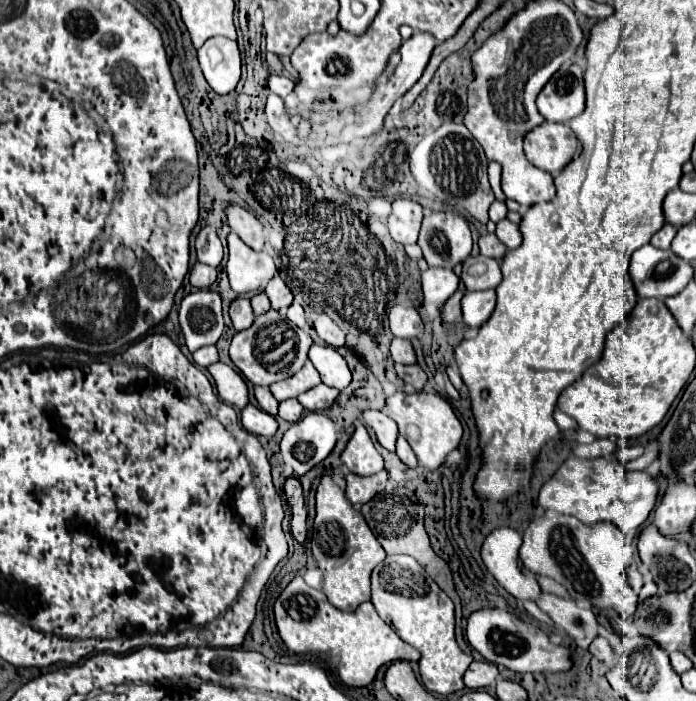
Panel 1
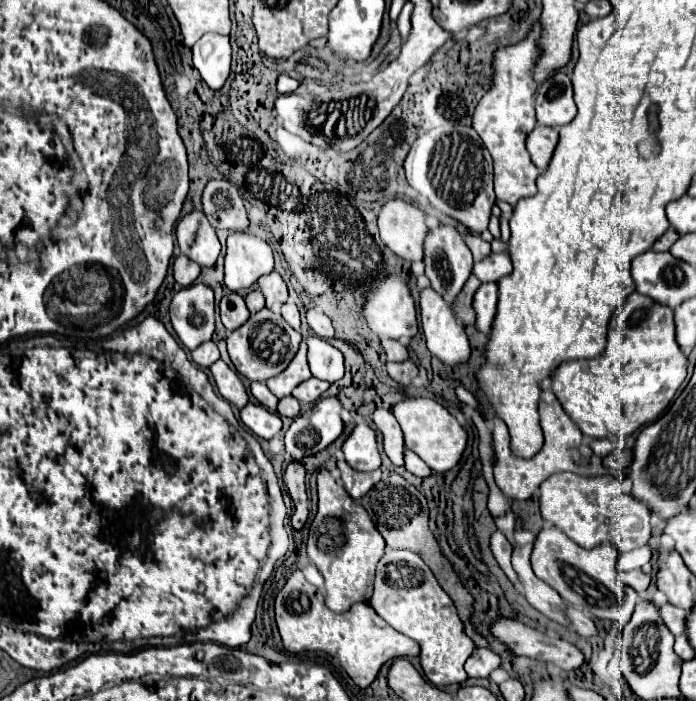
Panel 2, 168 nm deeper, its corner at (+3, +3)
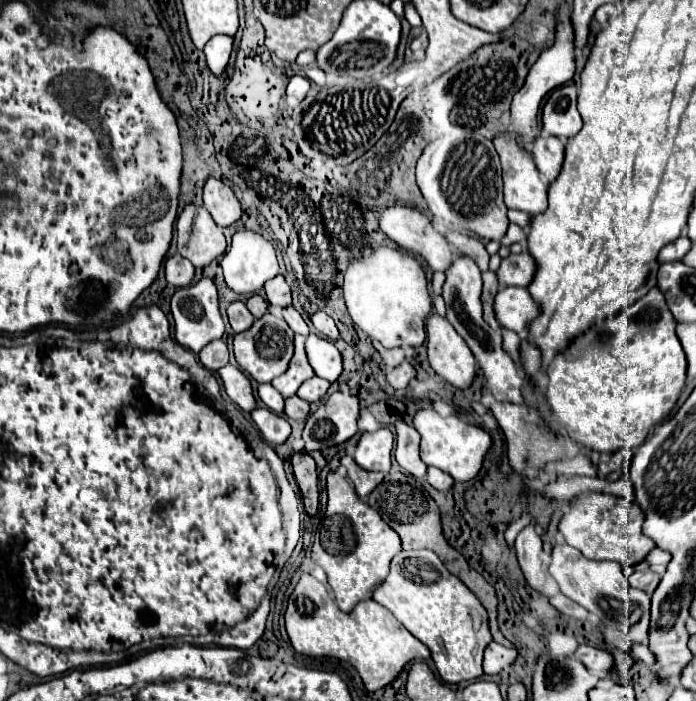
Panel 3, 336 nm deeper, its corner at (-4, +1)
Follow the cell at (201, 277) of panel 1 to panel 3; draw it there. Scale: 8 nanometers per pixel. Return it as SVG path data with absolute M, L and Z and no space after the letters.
M181 255L167 257L165 263L163 263L163 269L165 269L167 283L171 283L175 287L189 285L191 279L193 279L193 273L195 273L195 267Z

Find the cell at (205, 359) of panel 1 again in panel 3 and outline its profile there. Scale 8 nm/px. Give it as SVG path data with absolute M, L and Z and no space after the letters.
M221 339L211 341L209 345L205 345L205 347L199 351L199 360L209 371L217 371L217 369L225 367L225 365L229 363L227 345L225 345Z

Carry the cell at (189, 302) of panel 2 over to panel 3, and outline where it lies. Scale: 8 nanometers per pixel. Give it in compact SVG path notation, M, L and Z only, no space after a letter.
M203 277L197 283L191 283L189 287L179 287L171 297L171 315L175 325L175 339L191 349L193 353L199 353L209 341L221 339L225 331L225 323L219 313L219 301L217 301L217 287L211 279Z

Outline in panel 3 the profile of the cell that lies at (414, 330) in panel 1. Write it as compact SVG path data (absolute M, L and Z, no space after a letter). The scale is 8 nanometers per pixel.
M381 245L371 249L369 255L351 257L345 273L343 297L353 323L371 339L377 339L383 347L419 347L425 343L425 319L433 313L433 299L427 289L425 269L415 259L415 255L407 253L405 249Z

